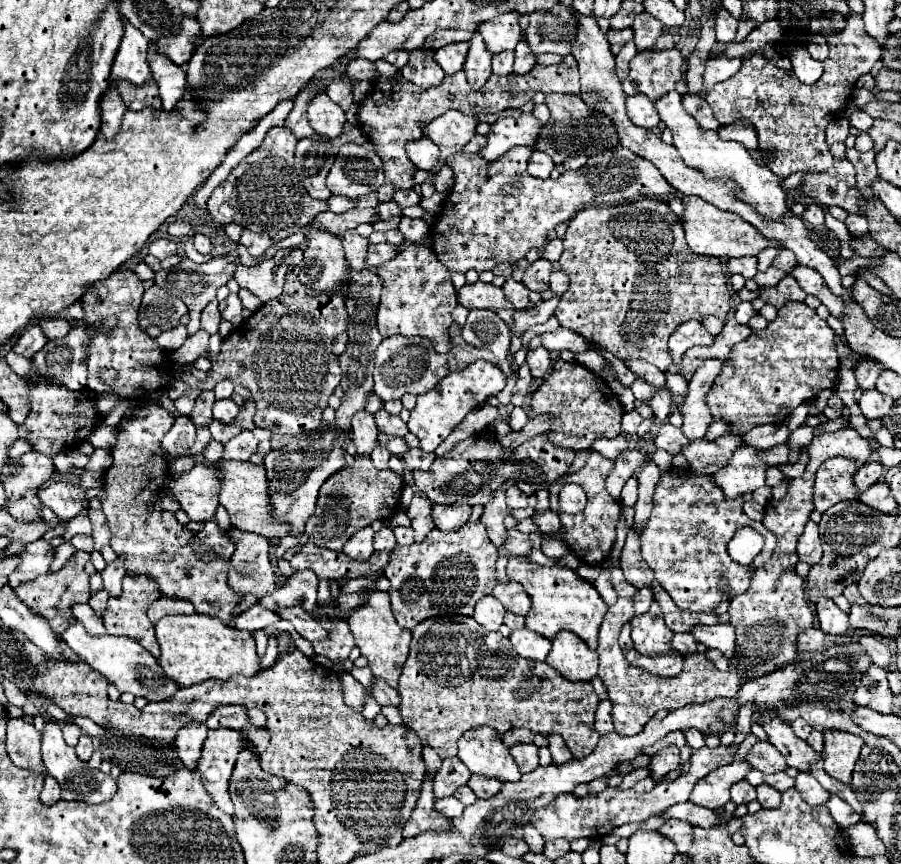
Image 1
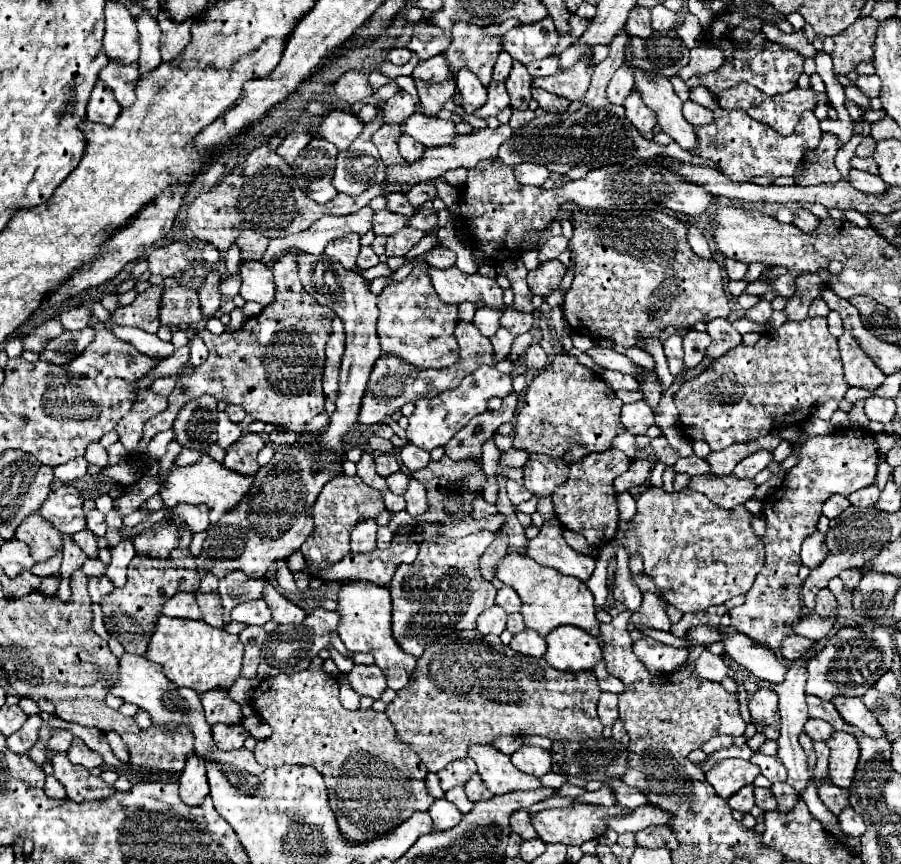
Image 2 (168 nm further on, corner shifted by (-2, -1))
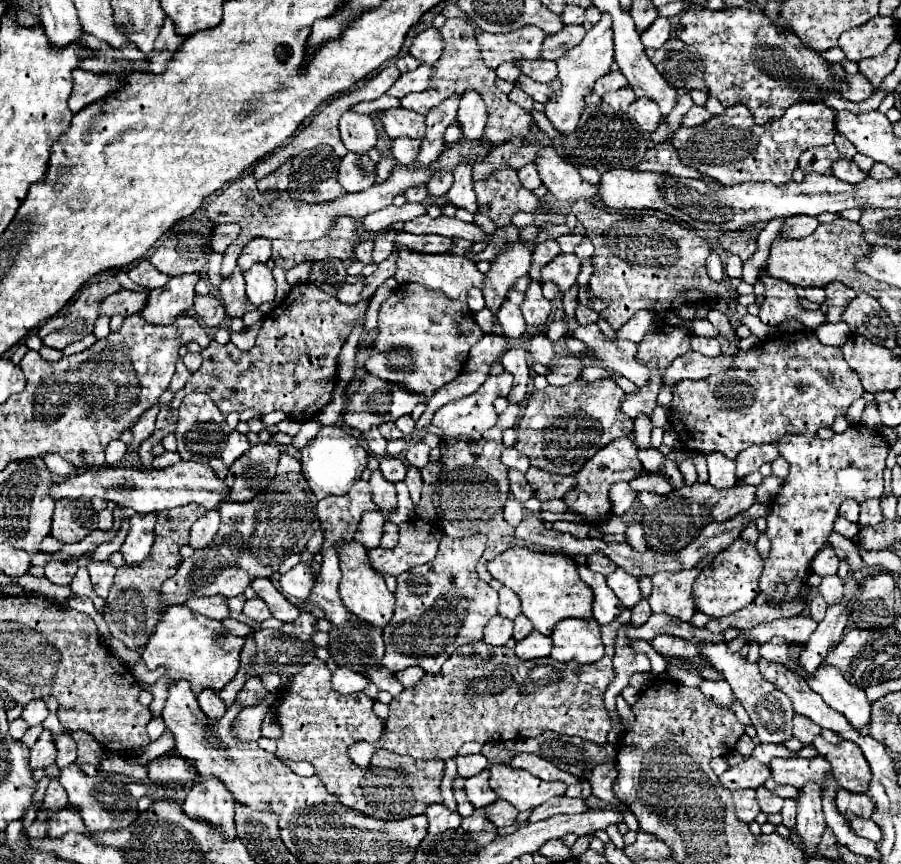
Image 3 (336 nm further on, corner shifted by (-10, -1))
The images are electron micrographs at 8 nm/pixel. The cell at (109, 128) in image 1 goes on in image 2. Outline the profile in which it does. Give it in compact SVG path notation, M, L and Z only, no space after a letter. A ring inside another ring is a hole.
M98 80L98 84L94 86L92 94L90 94L90 102L88 102L88 120L112 126L120 114L120 104L114 100L110 88L104 86L104 82Z

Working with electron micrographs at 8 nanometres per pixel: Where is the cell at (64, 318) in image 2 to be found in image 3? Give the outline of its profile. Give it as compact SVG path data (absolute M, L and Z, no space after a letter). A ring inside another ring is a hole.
M120 290L116 294L110 294L102 304L100 304L100 314L106 316L128 316L136 314L142 310L142 292L132 292L132 290Z

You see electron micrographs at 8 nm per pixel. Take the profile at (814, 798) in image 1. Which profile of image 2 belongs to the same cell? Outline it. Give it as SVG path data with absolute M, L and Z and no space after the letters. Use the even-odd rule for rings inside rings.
M820 784L818 786L818 796L826 804L826 808L834 814L840 814L844 806L848 806L848 790L832 786L832 784Z

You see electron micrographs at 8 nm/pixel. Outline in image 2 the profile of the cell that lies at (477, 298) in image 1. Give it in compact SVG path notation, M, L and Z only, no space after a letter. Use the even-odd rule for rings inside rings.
M456 266L448 270L430 268L430 278L440 300L446 304L458 306L462 302L484 302L494 310L502 308L502 288L496 286L494 278L486 278L480 274L464 274Z

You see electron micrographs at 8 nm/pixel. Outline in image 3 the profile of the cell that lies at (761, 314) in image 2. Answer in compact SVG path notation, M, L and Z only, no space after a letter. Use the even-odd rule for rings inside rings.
M762 270L760 276L764 276L766 292L764 292L764 302L760 304L758 318L764 324L776 326L776 324L782 324L788 320L798 320L810 328L818 328L822 324L822 320L826 316L820 310L802 308L794 286L790 286L784 280L772 278L766 270Z

